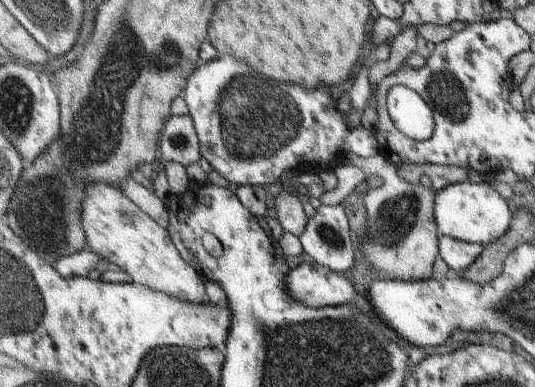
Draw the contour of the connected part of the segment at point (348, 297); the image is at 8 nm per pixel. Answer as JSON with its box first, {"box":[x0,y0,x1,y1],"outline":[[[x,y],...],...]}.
{"box":[288,259,354,308],"outline":[[[309,259],[296,266],[288,274],[294,294],[314,308],[334,308],[354,303],[354,285],[343,273],[332,272],[330,268]]]}

